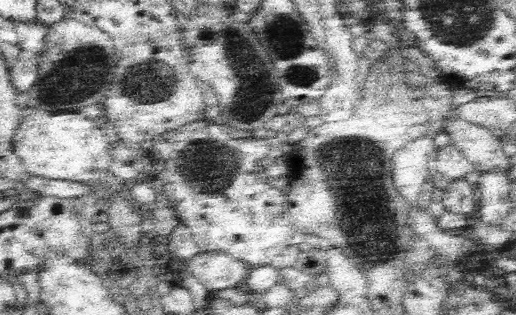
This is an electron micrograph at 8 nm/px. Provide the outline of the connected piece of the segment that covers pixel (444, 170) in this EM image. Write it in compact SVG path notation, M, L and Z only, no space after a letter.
M451 142L438 148L437 160L438 174L434 178L437 188L445 189L453 181L474 177L474 165Z

